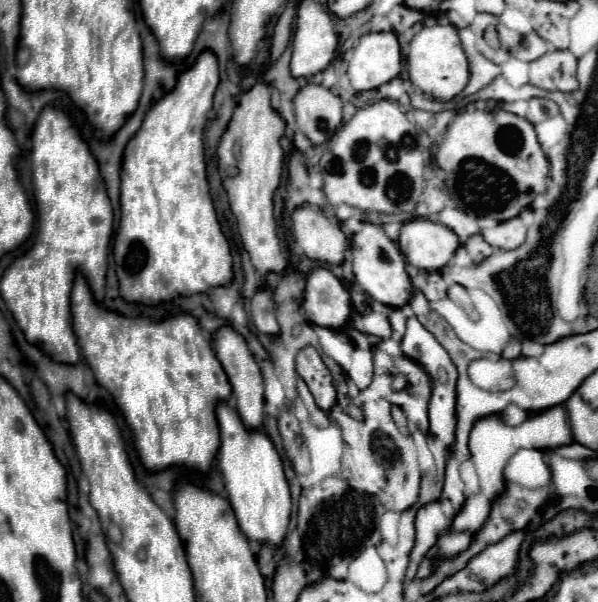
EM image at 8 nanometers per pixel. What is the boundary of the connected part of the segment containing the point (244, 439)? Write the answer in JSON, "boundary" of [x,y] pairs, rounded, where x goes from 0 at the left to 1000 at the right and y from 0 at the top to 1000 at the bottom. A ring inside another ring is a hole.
{"boundary":[[[381,669],[365,673],[361,693],[368,703],[371,729],[365,749],[365,772],[378,799],[381,832],[391,846],[395,865],[418,899],[468,905],[475,899],[485,862],[485,816],[468,756],[448,723],[441,723],[438,716],[418,719],[418,713],[405,706],[405,696],[388,676],[381,676]]]}

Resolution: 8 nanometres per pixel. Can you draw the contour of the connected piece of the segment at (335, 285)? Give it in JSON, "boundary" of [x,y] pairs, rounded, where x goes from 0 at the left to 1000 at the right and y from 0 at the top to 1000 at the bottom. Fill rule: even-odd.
{"boundary":[[[532,444],[515,457],[505,513],[525,540],[548,547],[572,547],[589,520],[579,477],[545,444]]]}

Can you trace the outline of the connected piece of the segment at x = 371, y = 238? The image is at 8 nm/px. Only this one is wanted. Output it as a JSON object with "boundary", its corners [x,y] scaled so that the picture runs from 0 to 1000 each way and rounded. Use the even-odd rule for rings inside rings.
{"boundary":[[[609,370],[605,380],[589,394],[589,427],[592,427],[592,457],[595,470],[629,500],[652,507],[652,510],[672,510],[682,503],[686,490],[692,487],[692,477],[686,470],[682,453],[676,450],[676,424],[662,410],[659,400],[652,400],[635,374]]]}

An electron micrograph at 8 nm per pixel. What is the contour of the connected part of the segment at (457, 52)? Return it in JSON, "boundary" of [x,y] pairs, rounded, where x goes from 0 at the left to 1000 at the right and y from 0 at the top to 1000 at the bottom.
{"boundary":[[[729,38],[722,45],[706,45],[686,71],[686,95],[679,95],[679,105],[682,105],[689,141],[699,145],[706,154],[736,168],[749,168],[763,161],[779,145],[786,128],[783,101],[769,75],[766,51],[753,38],[742,38],[742,42]]]}

